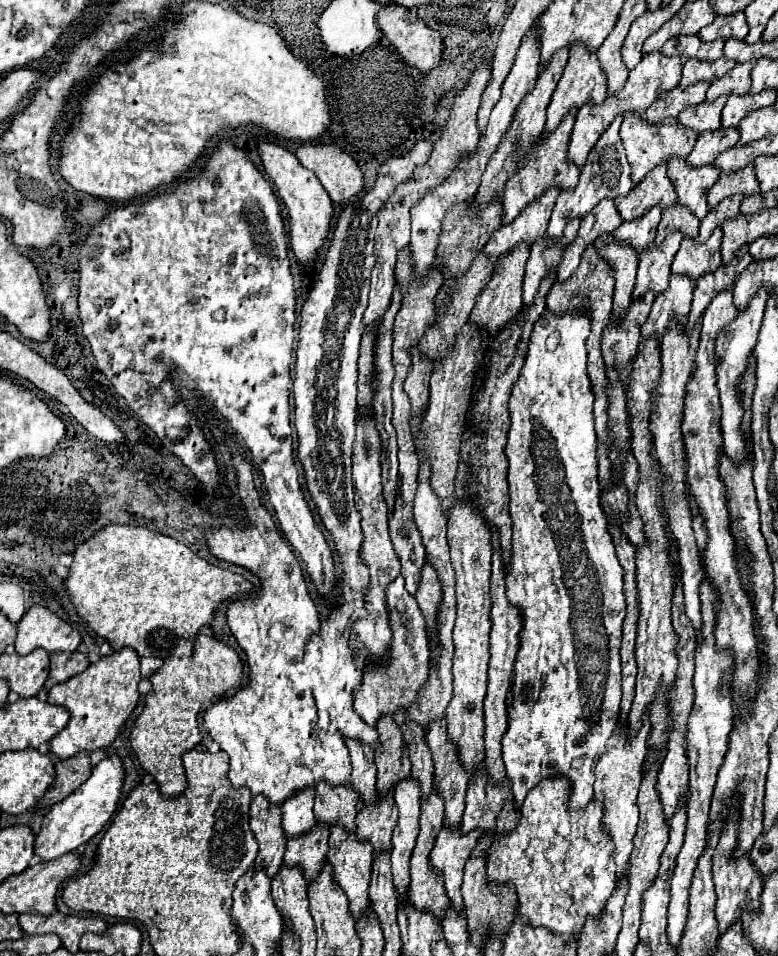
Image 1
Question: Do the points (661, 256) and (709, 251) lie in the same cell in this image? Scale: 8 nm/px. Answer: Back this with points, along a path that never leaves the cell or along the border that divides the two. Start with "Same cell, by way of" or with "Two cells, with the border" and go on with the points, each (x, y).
Two cells, with the border (672, 276), (671, 267), (674, 258), (676, 257), (677, 251), (679, 251), (682, 240), (684, 238)

